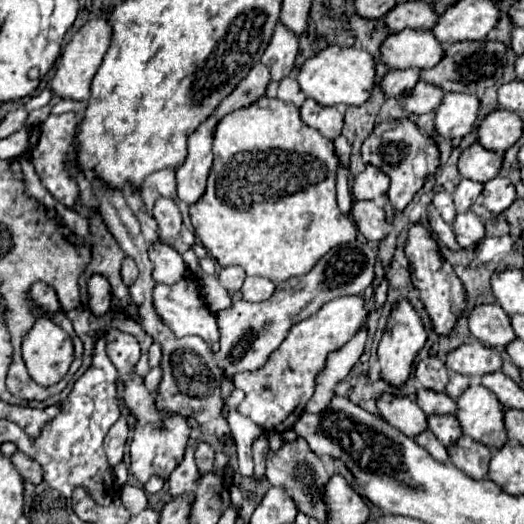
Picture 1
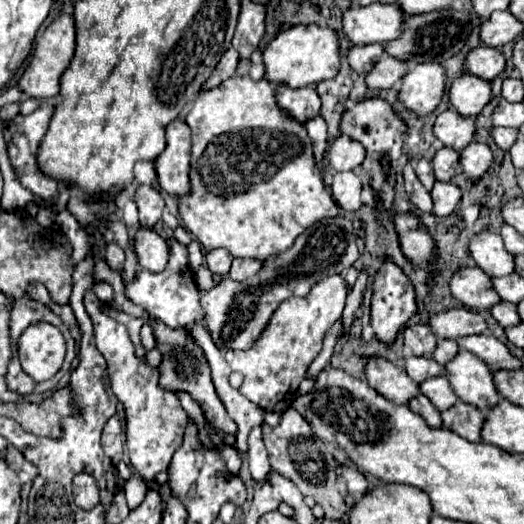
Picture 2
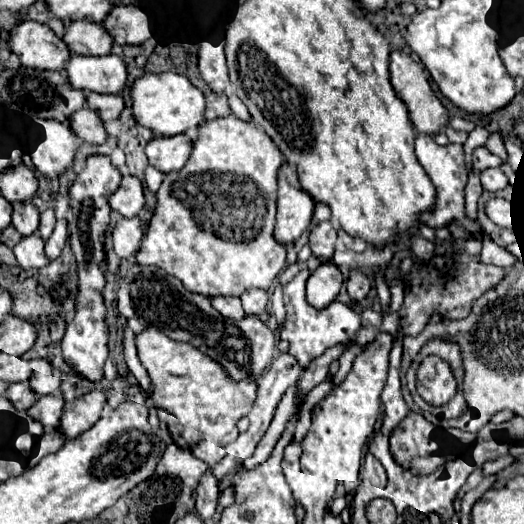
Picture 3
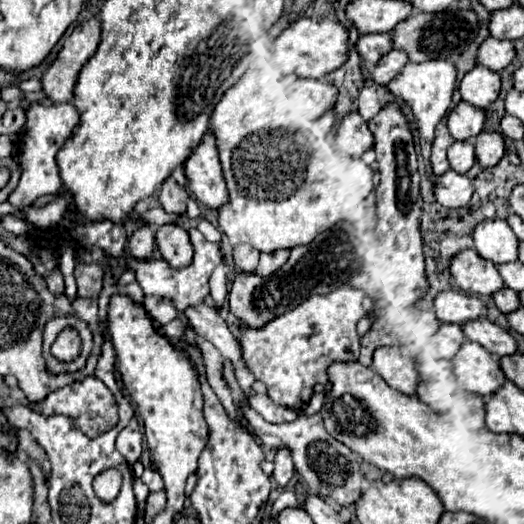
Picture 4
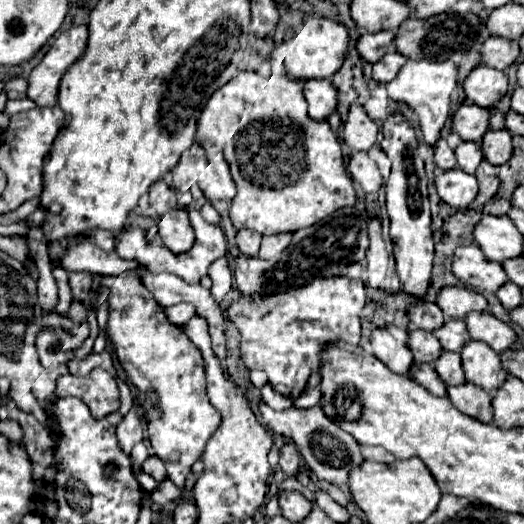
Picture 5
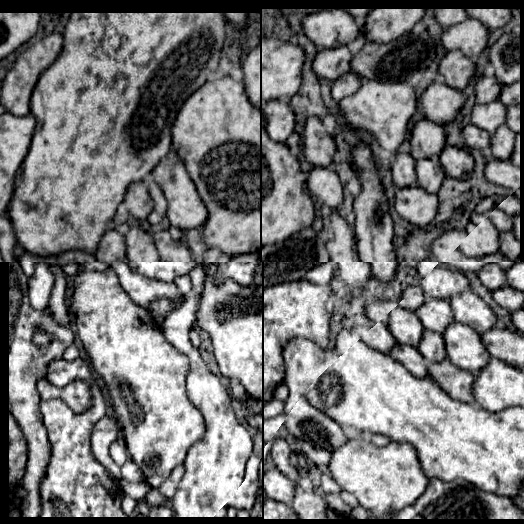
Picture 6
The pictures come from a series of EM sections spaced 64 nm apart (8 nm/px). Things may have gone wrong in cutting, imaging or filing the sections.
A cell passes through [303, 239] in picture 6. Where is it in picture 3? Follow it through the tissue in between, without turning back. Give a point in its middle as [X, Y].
[151, 296]

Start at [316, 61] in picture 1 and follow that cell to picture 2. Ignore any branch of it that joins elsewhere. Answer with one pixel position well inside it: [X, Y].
[303, 55]

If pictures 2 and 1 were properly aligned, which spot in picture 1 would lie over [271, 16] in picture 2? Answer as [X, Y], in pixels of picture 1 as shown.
[300, 37]

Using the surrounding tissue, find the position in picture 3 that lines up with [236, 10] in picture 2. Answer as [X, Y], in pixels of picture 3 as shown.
[223, 51]

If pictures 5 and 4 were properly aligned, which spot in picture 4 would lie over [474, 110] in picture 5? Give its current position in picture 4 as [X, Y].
[464, 112]

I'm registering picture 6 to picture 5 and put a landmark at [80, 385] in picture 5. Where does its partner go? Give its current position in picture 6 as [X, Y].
[58, 388]

